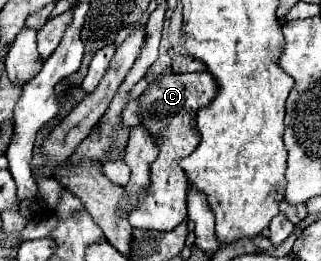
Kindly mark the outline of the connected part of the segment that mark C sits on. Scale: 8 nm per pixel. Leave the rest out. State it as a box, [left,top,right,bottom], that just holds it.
[129,72,217,232]

